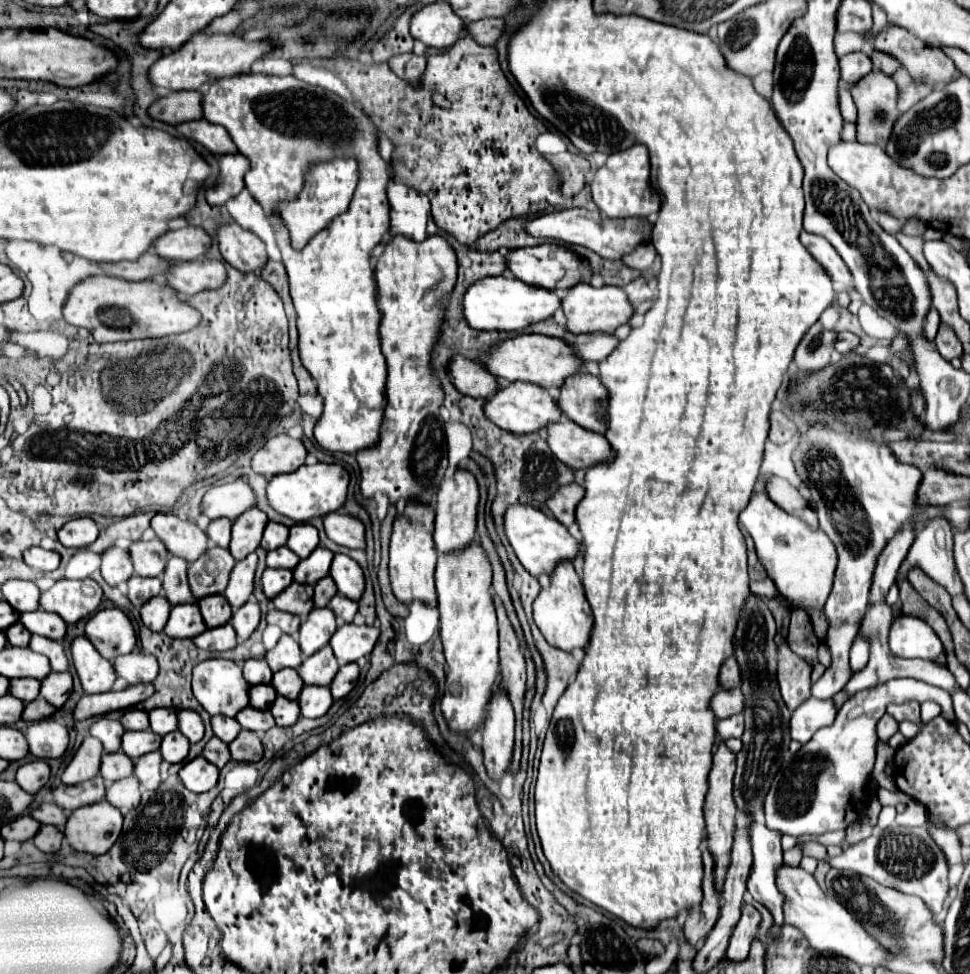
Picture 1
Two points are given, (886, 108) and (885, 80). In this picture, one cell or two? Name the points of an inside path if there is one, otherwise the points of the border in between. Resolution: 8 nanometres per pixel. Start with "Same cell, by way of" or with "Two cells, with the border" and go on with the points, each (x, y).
Same cell, by way of (877, 94)

